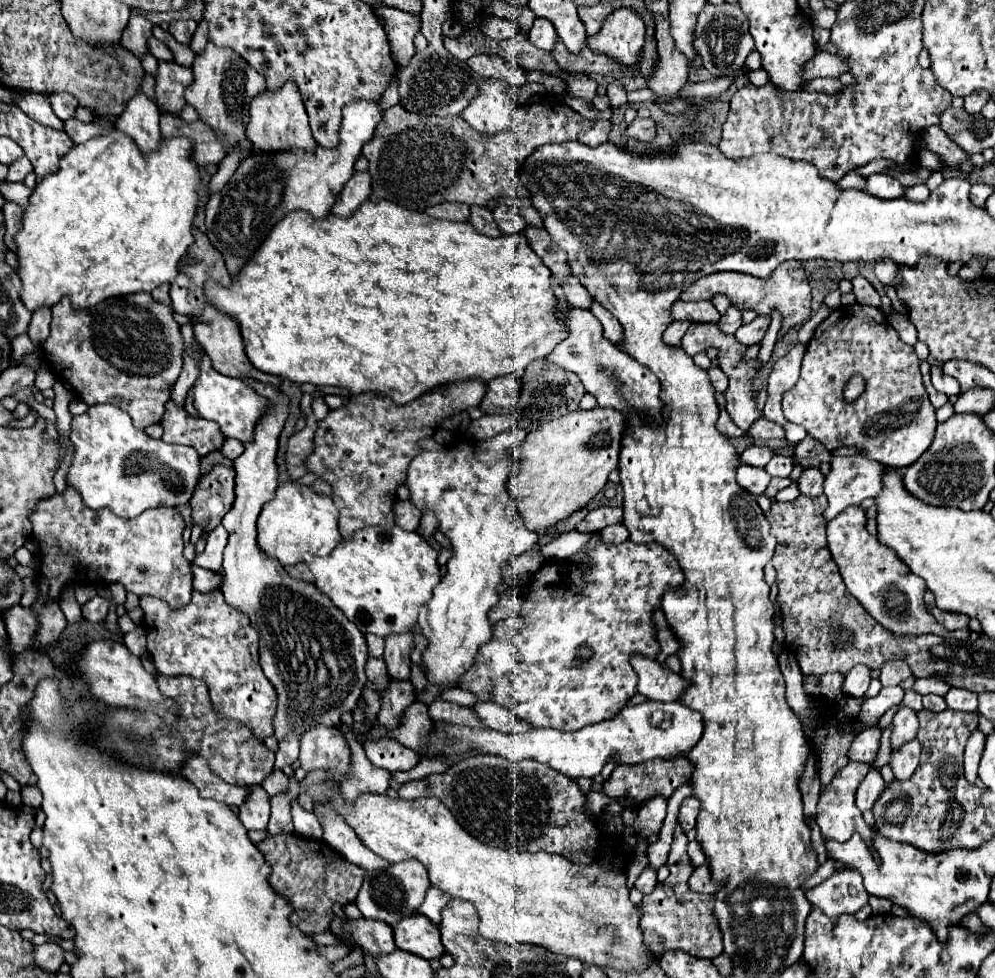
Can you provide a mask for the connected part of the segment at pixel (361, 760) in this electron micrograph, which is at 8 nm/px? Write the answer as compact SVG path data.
M345 733L345 739L353 753L353 767L351 777L339 787L339 797L347 803L353 803L361 793L385 793L389 787L391 773L371 765L371 761L365 757L363 745L353 733Z

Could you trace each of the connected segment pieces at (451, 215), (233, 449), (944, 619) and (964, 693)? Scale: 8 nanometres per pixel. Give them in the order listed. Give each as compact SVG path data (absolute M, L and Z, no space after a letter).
M441 203L425 209L435 219L447 219L447 221L467 221L469 207L463 203Z
M225 439L223 447L221 447L221 453L227 459L235 459L235 457L239 457L243 453L243 443L237 441L237 439Z
M925 591L925 605L927 605L929 613L931 613L945 629L963 629L963 627L967 627L967 623L969 623L969 617L967 617L967 615L947 613L947 611L937 609L937 607L935 607L935 599L931 597L929 591Z
M949 689L945 703L953 711L977 711L977 695L969 689Z

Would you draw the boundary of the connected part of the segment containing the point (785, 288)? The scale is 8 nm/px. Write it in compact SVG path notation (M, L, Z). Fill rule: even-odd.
M785 261L785 265L779 265L775 273L767 281L755 281L755 277L747 277L745 273L713 273L705 275L699 281L695 281L683 295L681 301L711 301L715 295L725 295L733 307L739 311L751 309L757 315L771 315L771 311L779 311L783 321L777 339L781 341L791 327L803 323L811 315L811 293L809 283L803 271L803 265L799 261Z

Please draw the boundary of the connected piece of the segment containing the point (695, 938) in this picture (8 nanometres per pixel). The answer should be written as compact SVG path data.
M675 829L673 843L669 849L669 859L667 859L671 873L663 883L657 883L657 887L649 895L643 897L641 931L643 931L645 945L657 955L661 955L663 951L679 949L693 957L713 959L723 953L721 929L717 925L717 919L715 919L715 913L711 907L715 897L689 891L689 877L695 867L691 865L691 859L687 855L687 843L689 841L687 841L687 835L683 833L683 829Z

